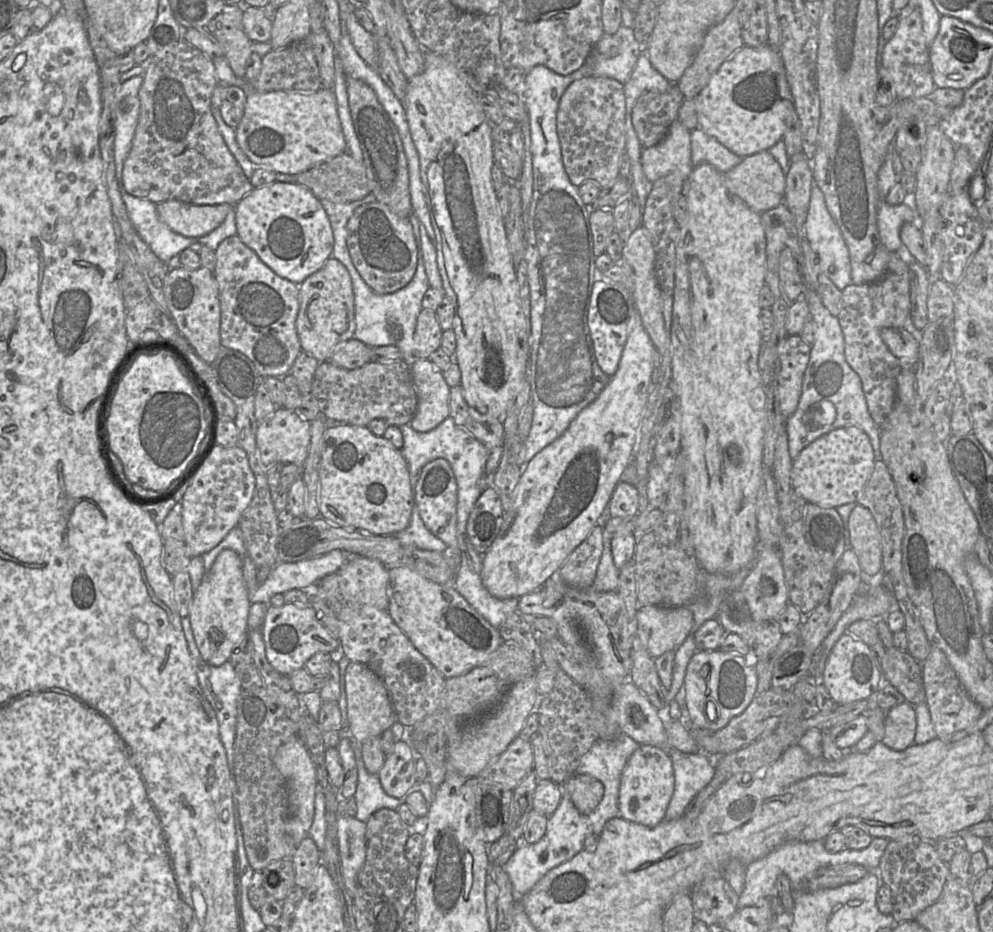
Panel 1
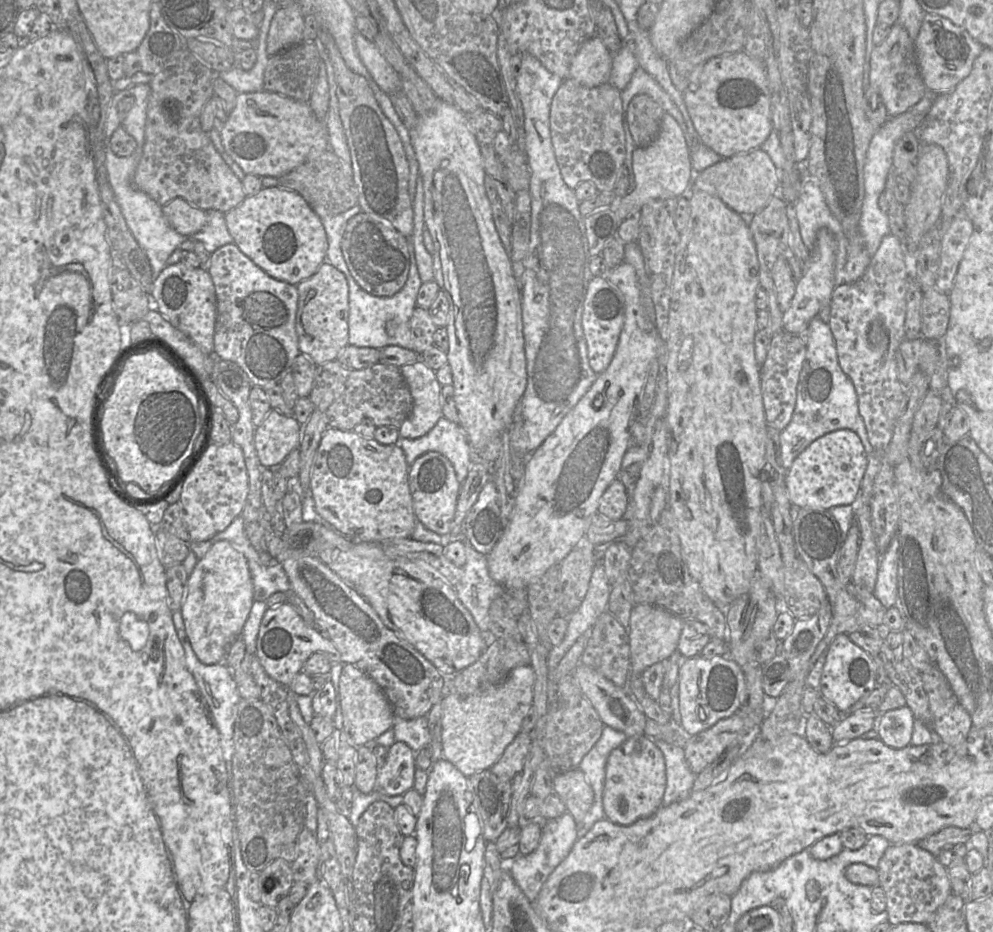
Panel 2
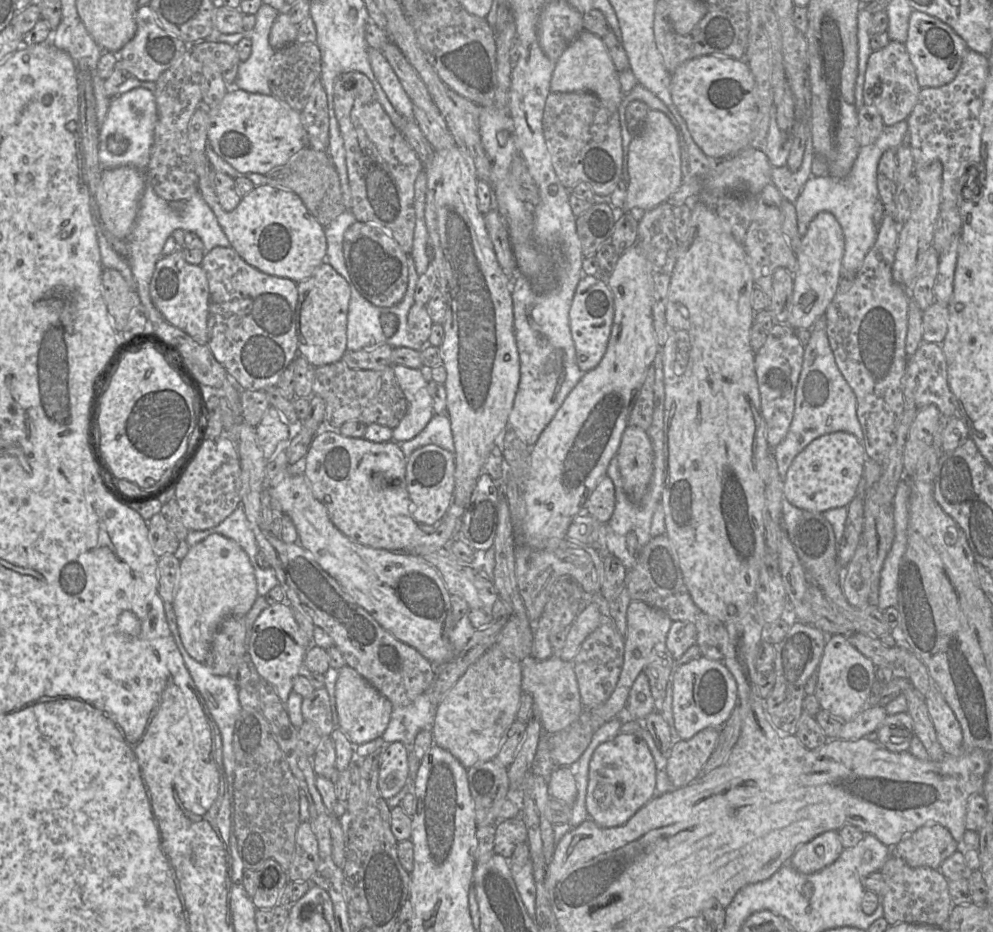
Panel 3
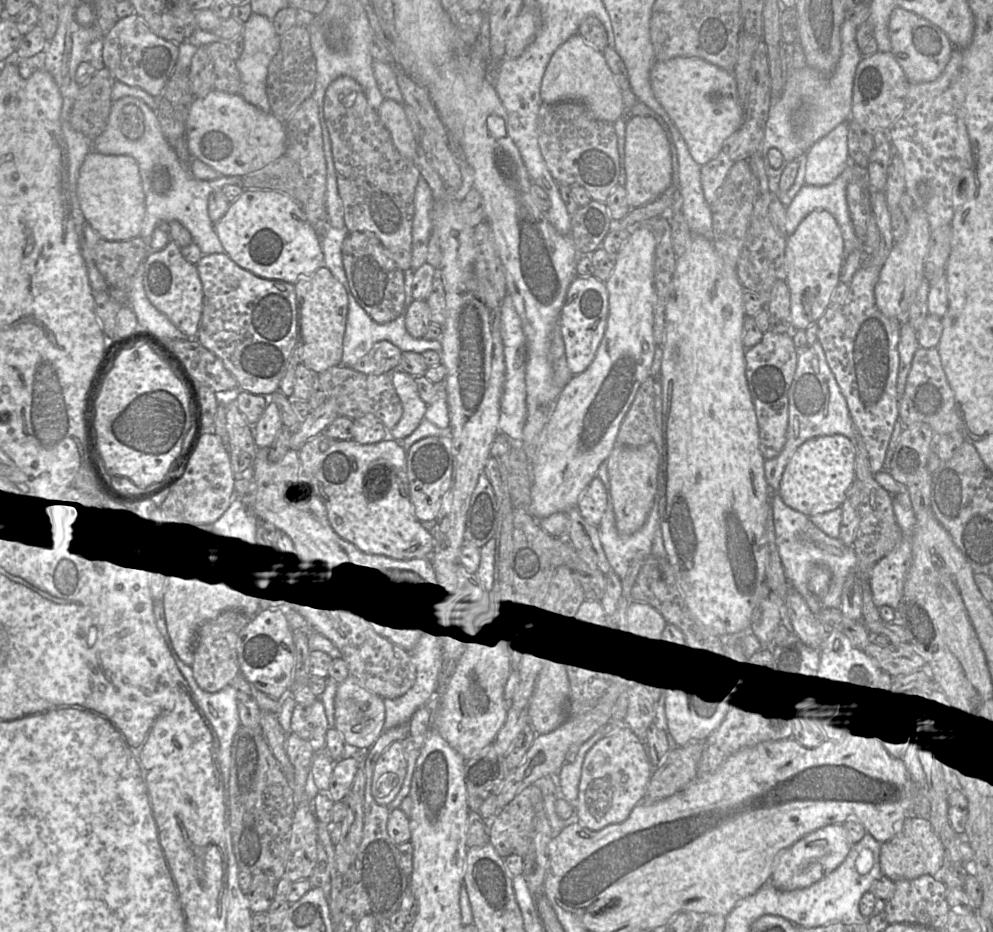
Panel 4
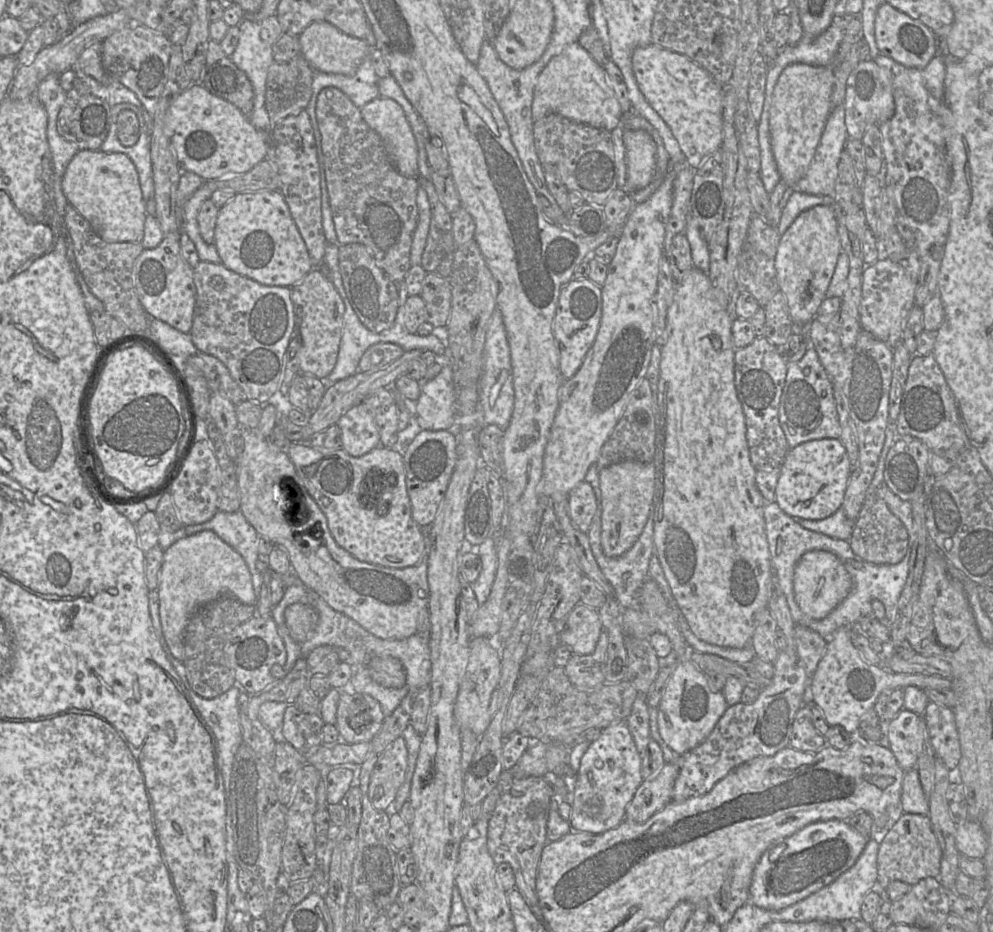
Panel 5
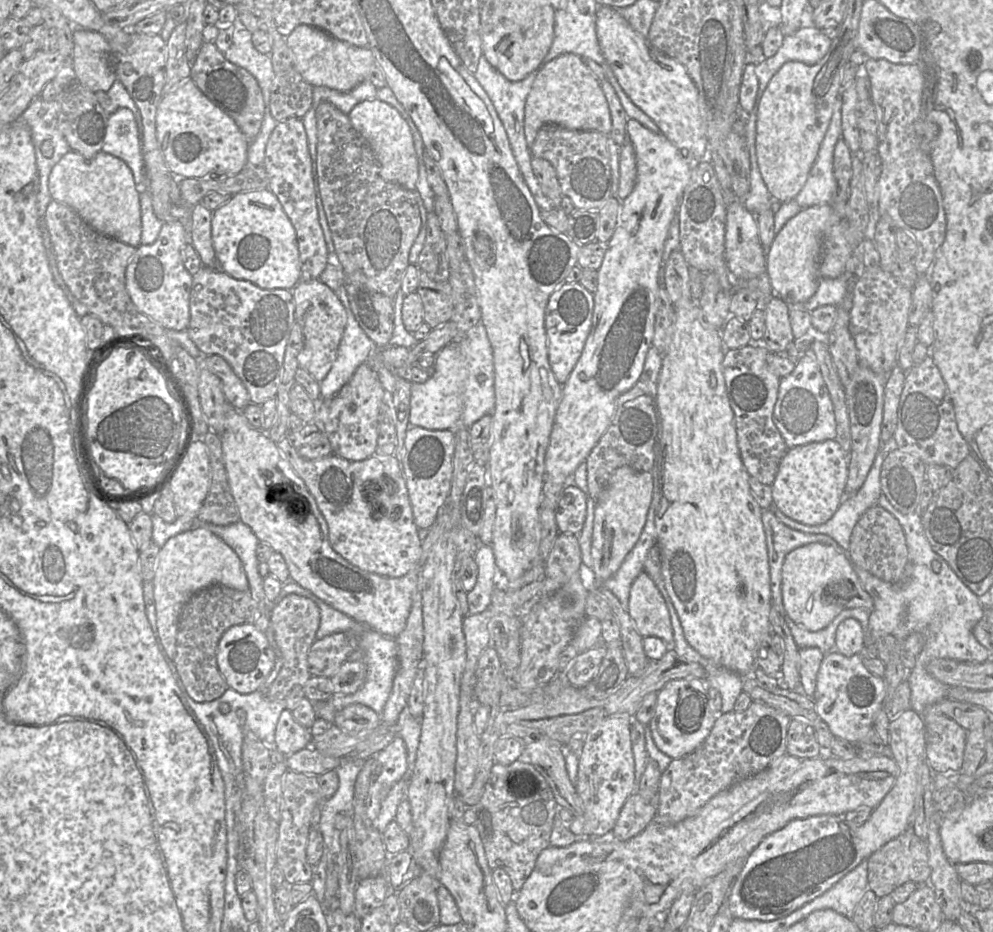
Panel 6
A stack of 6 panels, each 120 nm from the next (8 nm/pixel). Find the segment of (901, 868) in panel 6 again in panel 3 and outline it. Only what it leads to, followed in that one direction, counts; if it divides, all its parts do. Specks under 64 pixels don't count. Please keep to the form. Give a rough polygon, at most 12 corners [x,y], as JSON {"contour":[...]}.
{"contour":[[940,824],[891,848],[910,867],[939,870],[959,845]]}

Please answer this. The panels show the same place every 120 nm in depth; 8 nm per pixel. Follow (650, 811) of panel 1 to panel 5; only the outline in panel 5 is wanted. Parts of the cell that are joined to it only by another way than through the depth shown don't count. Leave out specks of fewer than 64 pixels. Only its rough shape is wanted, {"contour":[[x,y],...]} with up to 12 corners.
{"contour":[[627,722],[604,728],[575,774],[572,831],[625,819],[642,782]]}

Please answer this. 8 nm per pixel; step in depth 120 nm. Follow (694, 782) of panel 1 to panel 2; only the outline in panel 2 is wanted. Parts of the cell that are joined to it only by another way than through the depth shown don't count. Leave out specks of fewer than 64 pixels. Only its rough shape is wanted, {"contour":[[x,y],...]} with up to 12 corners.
{"contour":[[651,740],[662,752],[667,780],[662,806],[690,795],[697,775],[682,747]]}

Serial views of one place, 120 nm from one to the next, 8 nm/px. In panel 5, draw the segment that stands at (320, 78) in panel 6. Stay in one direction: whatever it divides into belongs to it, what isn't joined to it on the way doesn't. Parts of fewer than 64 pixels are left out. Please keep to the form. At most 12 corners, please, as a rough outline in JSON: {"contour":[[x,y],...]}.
{"contour":[[327,21],[298,36],[317,71],[353,75],[372,48]]}

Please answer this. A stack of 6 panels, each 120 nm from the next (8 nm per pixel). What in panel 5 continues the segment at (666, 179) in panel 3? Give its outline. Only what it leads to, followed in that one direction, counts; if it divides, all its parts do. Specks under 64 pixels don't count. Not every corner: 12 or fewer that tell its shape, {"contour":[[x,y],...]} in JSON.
{"contour":[[624,130],[628,194],[648,186],[656,145],[644,130]]}

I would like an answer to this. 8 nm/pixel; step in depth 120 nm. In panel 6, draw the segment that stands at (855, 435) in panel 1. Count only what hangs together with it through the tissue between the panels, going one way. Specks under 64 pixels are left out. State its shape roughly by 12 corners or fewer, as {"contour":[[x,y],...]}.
{"contour":[[835,440],[788,449],[773,507],[806,525],[842,502],[848,455]]}

